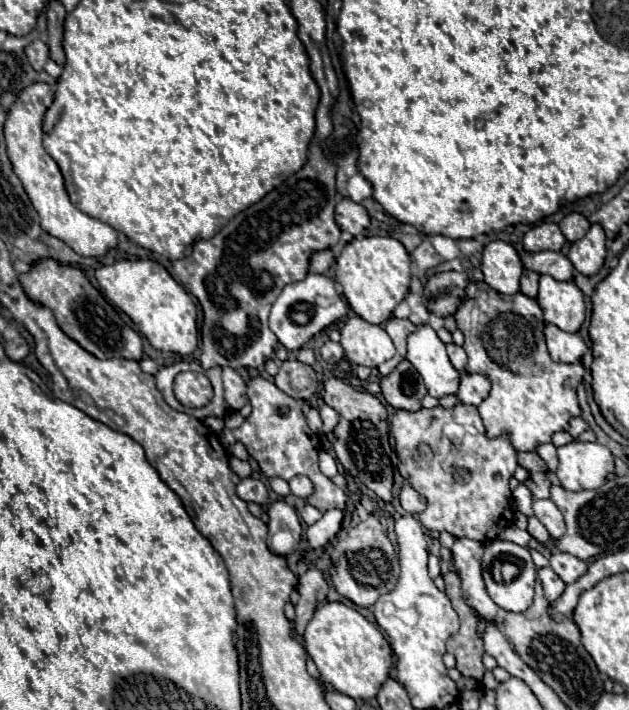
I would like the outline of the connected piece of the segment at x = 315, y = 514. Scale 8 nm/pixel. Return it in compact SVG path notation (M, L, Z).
M305 504L305 506L303 506L303 510L301 510L299 514L301 514L301 518L305 520L305 524L309 524L309 526L311 526L311 524L315 524L317 520L321 520L321 512L319 512L317 508L309 506L309 504Z

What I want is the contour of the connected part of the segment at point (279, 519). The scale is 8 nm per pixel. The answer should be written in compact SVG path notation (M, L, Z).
M277 500L269 506L267 545L275 554L286 556L298 550L301 540L301 524L295 508L285 500Z

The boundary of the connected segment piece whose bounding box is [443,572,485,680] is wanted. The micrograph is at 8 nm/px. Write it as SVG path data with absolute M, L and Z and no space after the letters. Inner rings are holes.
M447 572L443 576L443 580L445 580L445 592L447 592L449 600L453 602L453 608L461 620L459 632L447 640L447 652L451 652L457 658L457 670L461 670L463 676L473 676L473 678L481 680L483 670L485 670L481 656L485 650L483 650L483 642L479 640L479 636L475 632L477 616L463 600L459 576L455 572Z

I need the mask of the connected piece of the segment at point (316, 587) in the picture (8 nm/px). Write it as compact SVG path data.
M319 568L307 570L307 572L299 578L297 592L299 592L299 604L295 606L295 612L297 612L295 632L297 632L297 636L301 636L303 630L305 630L305 626L307 626L309 620L313 618L317 606L327 600L329 584L327 584L327 578L325 578L323 570L319 570Z

